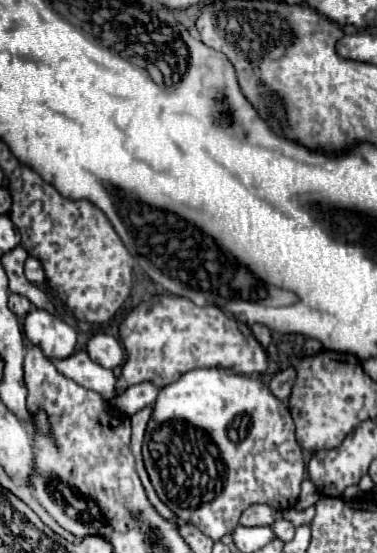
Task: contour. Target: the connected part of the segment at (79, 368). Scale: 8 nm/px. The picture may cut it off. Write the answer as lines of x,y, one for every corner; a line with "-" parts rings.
77,351
77,353
73,353
73,357
53,361
53,365
57,367
57,371
61,375
73,379
81,387
93,389
93,391
101,393
105,399
113,399
113,389
115,389
117,377
113,375
113,371
93,363
85,351

